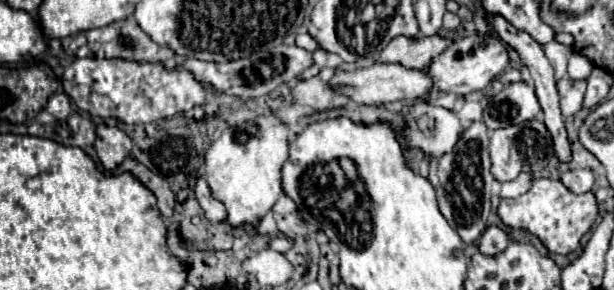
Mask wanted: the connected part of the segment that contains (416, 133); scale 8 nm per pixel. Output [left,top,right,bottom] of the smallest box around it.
[406,101,464,157]

